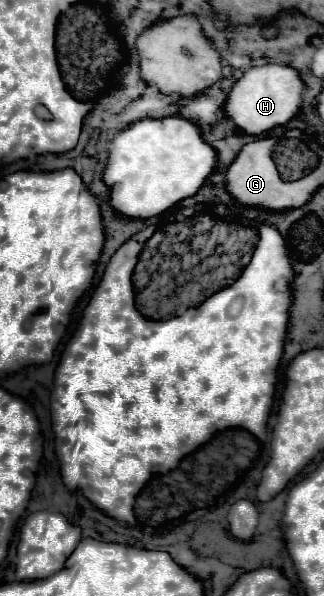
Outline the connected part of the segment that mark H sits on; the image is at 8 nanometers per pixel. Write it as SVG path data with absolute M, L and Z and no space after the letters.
M266 64L266 66L250 68L232 86L230 96L226 98L226 104L224 104L224 112L226 112L226 118L244 134L260 136L276 126L286 124L298 112L302 92L304 92L304 82L300 80L298 72L290 66Z

